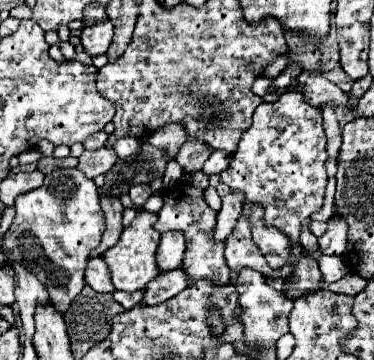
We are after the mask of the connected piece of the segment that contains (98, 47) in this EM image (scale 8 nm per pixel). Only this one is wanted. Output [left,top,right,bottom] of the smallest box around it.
[81,20,113,56]

